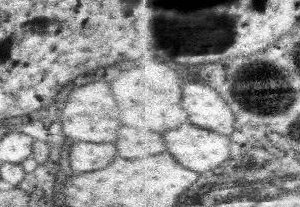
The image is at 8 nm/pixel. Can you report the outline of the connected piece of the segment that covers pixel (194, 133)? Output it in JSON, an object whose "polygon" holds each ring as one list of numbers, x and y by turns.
{"polygon":[[184,123,178,129,164,133,168,151,186,167,194,171,214,171,233,154,233,139,216,131]]}

